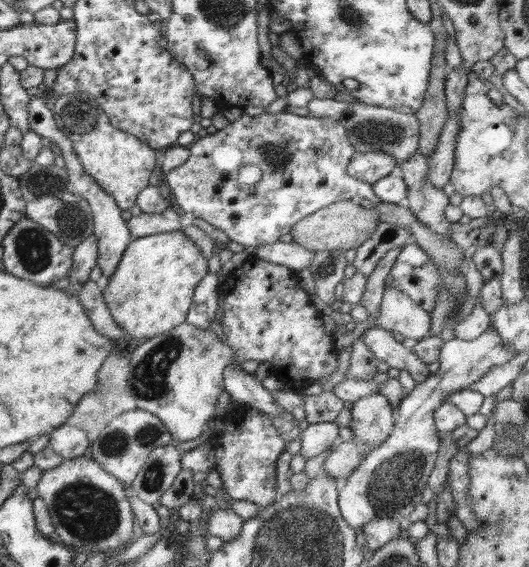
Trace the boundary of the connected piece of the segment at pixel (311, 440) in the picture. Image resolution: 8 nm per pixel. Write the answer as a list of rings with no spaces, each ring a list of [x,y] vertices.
[[[319,421],[311,423],[299,435],[301,438],[301,449],[305,460],[319,456],[321,452],[331,449],[335,440],[339,438],[339,425],[333,422]]]

